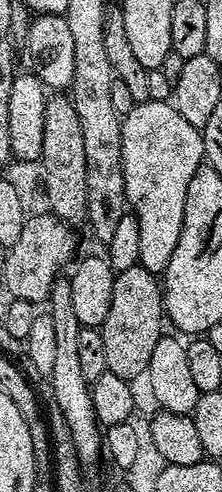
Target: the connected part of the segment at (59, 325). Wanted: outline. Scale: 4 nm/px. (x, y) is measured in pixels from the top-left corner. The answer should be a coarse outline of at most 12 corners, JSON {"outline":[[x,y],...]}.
{"outline":[[58,277],[47,315],[55,367],[47,377],[83,466],[103,456],[103,429],[79,363],[71,282]]}

